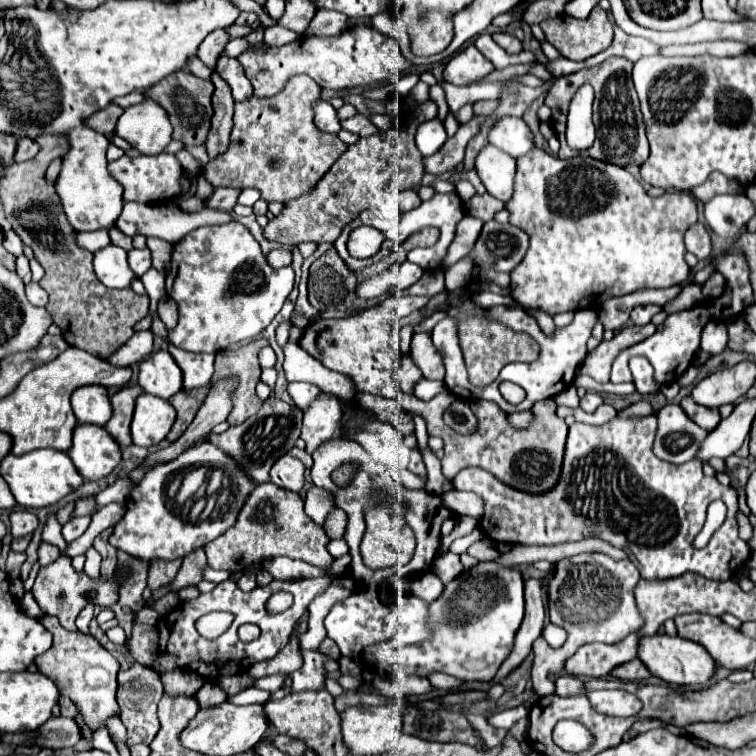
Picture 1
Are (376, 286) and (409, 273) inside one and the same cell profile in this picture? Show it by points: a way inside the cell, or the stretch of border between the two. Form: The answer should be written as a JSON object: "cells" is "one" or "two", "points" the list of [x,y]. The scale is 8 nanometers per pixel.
{"cells":"one","points":[[392,278]]}

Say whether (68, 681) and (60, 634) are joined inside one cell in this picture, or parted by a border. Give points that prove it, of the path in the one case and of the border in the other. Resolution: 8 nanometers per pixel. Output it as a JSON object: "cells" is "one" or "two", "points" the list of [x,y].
{"cells":"one","points":[[63,659]]}

